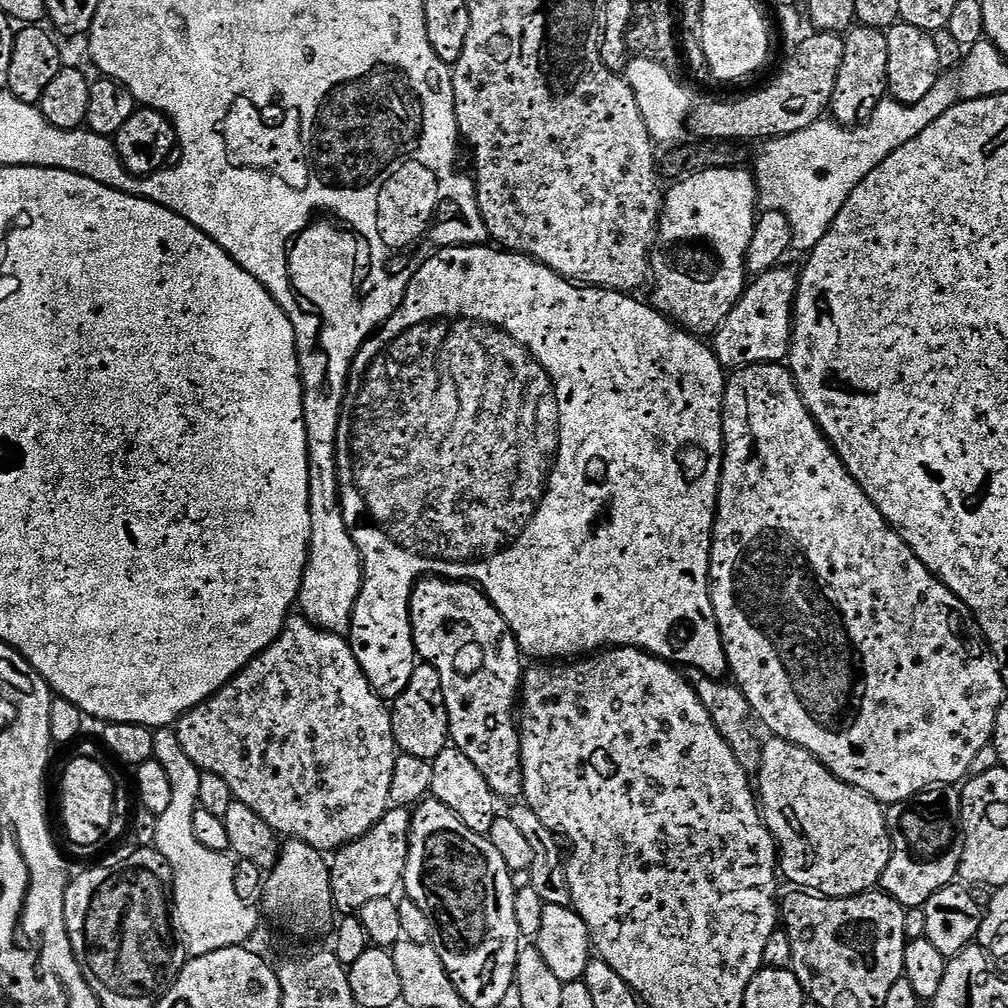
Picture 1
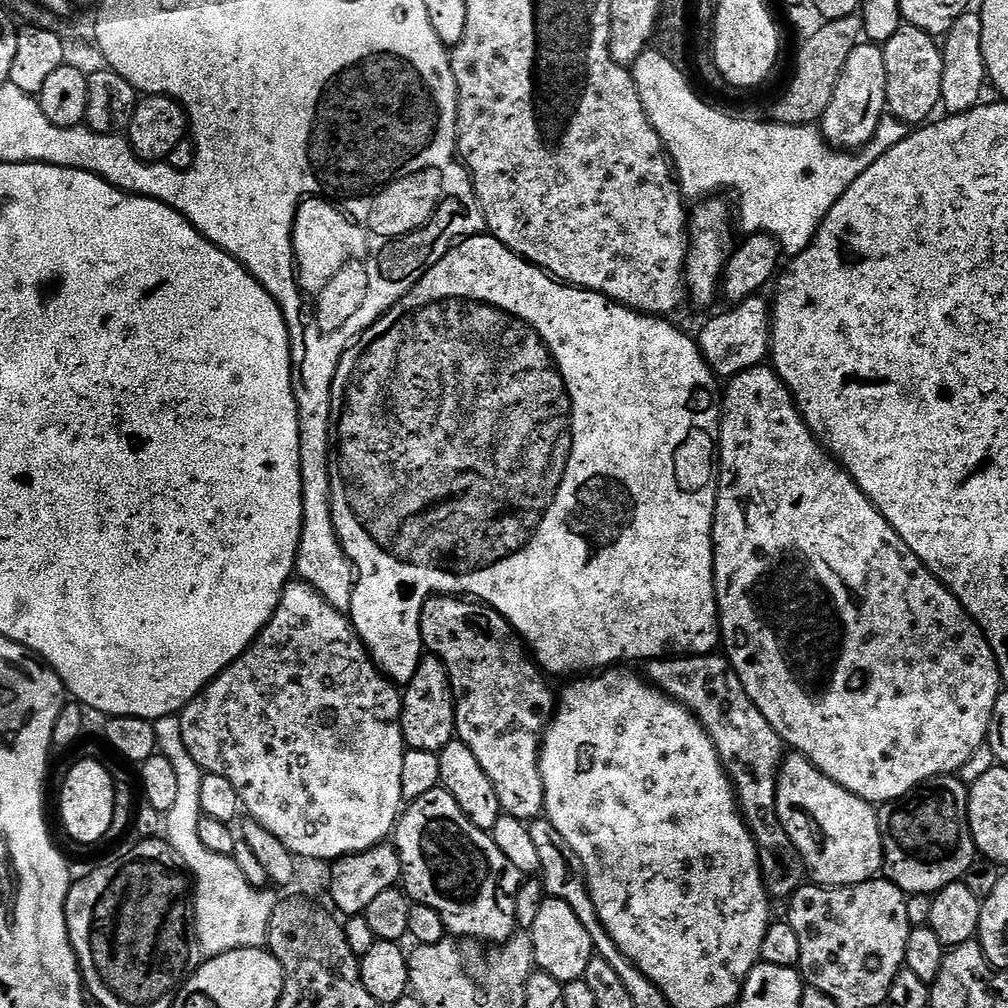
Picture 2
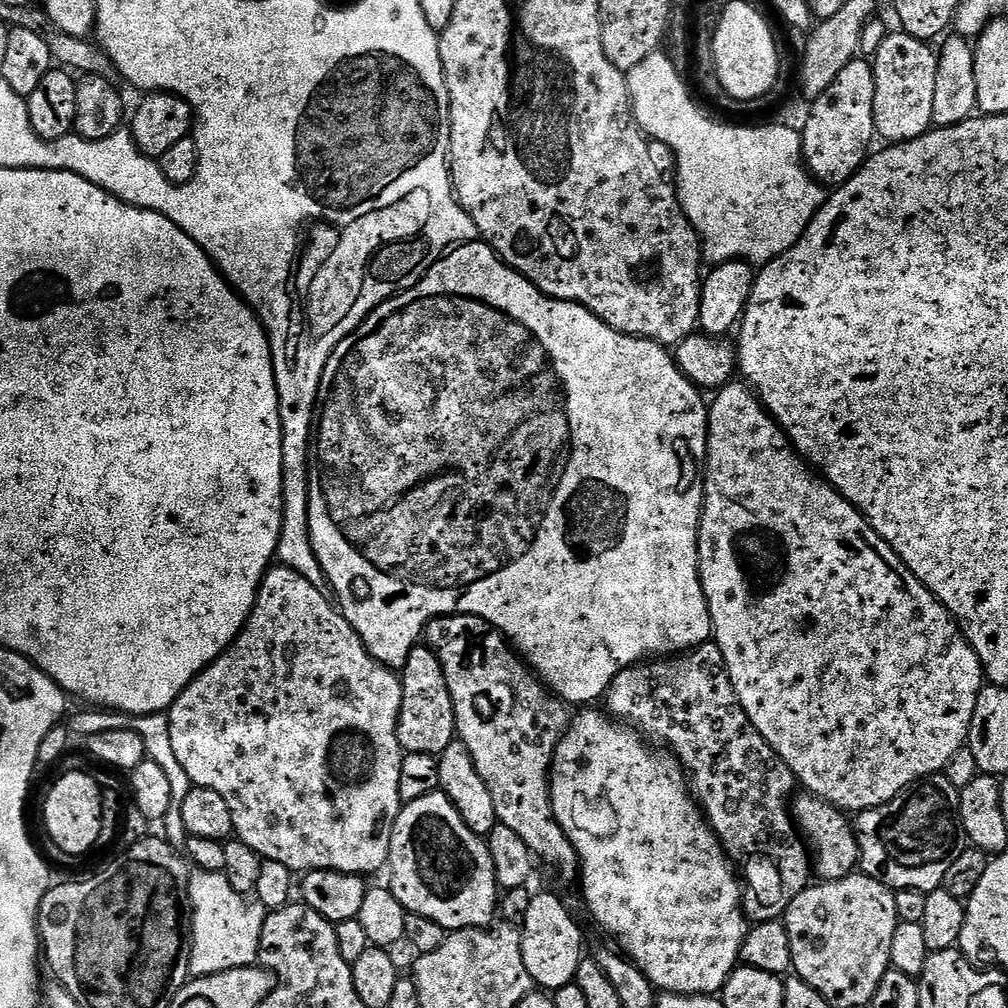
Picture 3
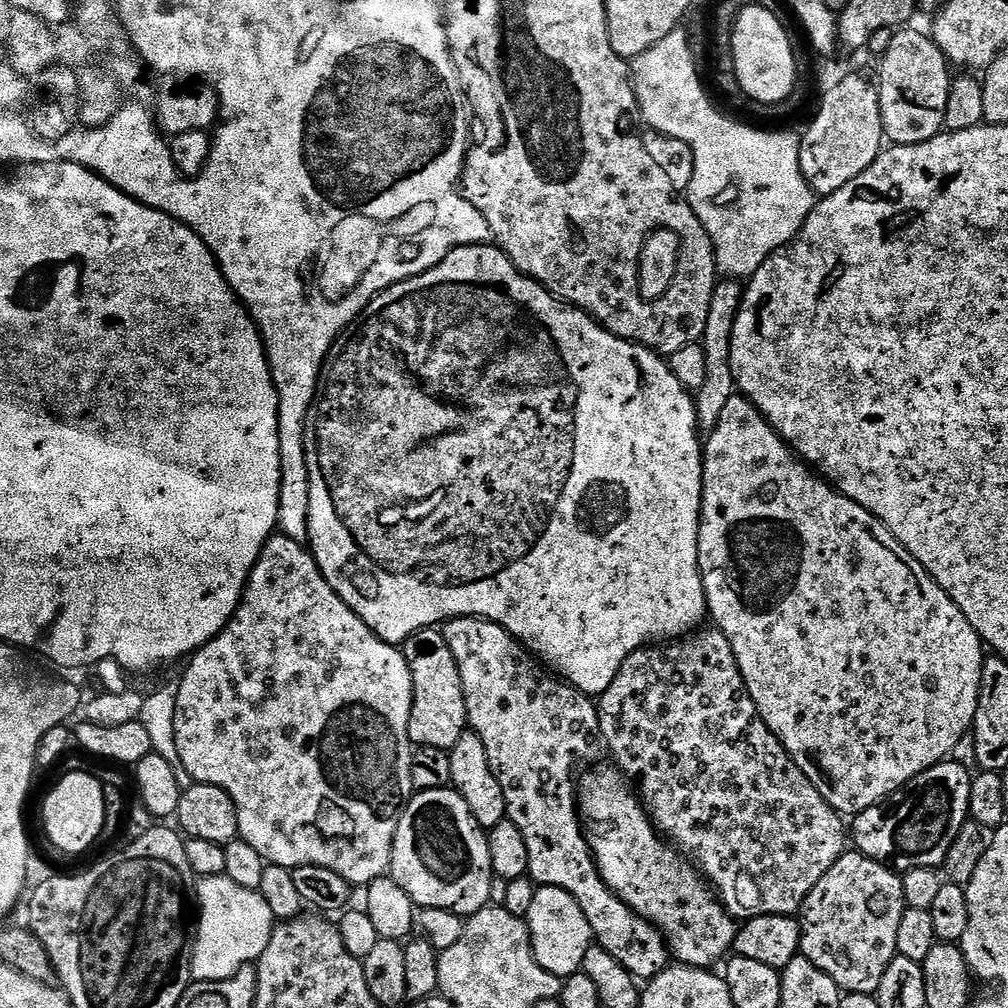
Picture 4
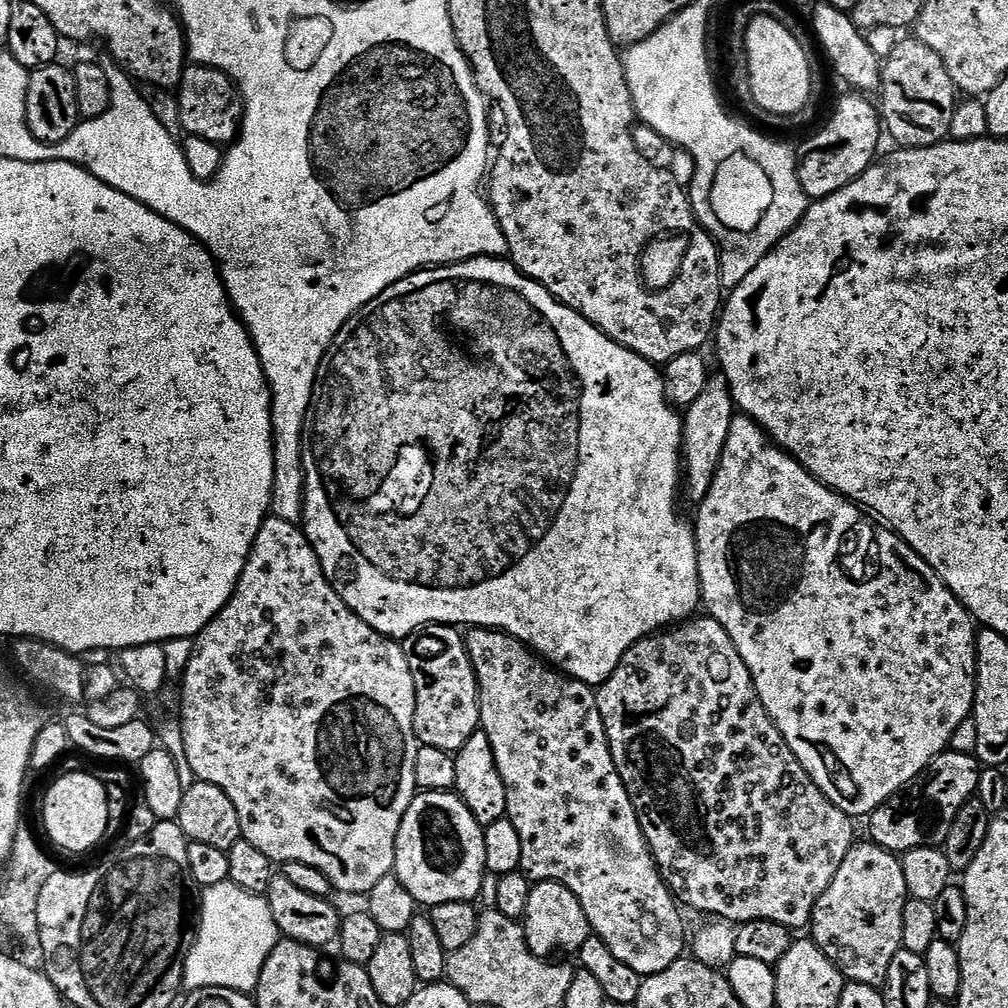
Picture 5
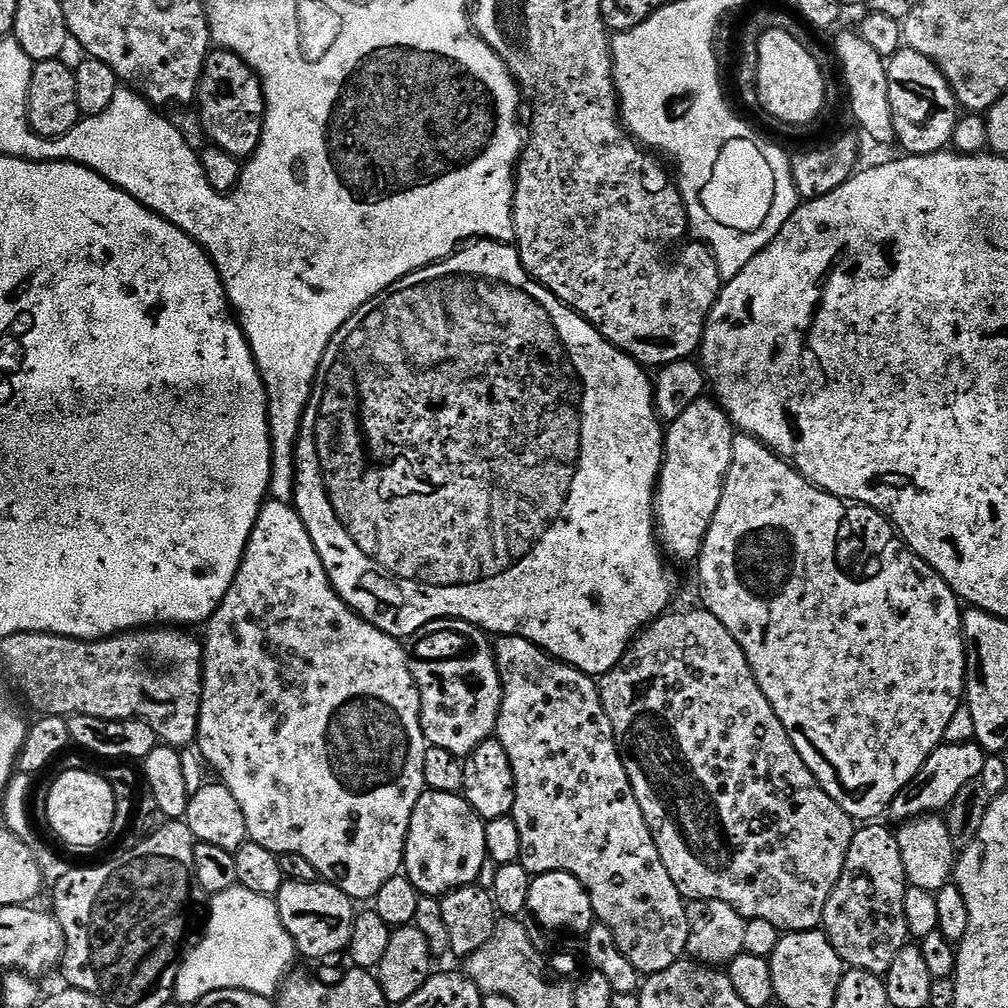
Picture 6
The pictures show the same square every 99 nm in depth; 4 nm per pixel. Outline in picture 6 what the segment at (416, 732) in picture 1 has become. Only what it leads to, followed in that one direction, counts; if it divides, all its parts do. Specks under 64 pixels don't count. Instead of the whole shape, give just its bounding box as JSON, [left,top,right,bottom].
[406,620,502,758]

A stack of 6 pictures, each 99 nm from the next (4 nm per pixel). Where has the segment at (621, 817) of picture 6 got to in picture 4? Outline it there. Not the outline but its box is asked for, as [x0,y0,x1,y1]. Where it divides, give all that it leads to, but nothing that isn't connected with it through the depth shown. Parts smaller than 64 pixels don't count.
[442,616,670,982]

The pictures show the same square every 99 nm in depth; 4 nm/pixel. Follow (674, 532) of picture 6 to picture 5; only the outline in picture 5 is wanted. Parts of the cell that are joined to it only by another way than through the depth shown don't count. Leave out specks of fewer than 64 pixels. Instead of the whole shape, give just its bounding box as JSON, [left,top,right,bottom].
[682,374,734,502]

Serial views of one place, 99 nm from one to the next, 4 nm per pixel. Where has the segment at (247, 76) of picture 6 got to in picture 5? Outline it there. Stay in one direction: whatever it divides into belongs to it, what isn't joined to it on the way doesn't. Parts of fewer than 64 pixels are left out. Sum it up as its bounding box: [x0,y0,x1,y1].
[175,63,244,146]

